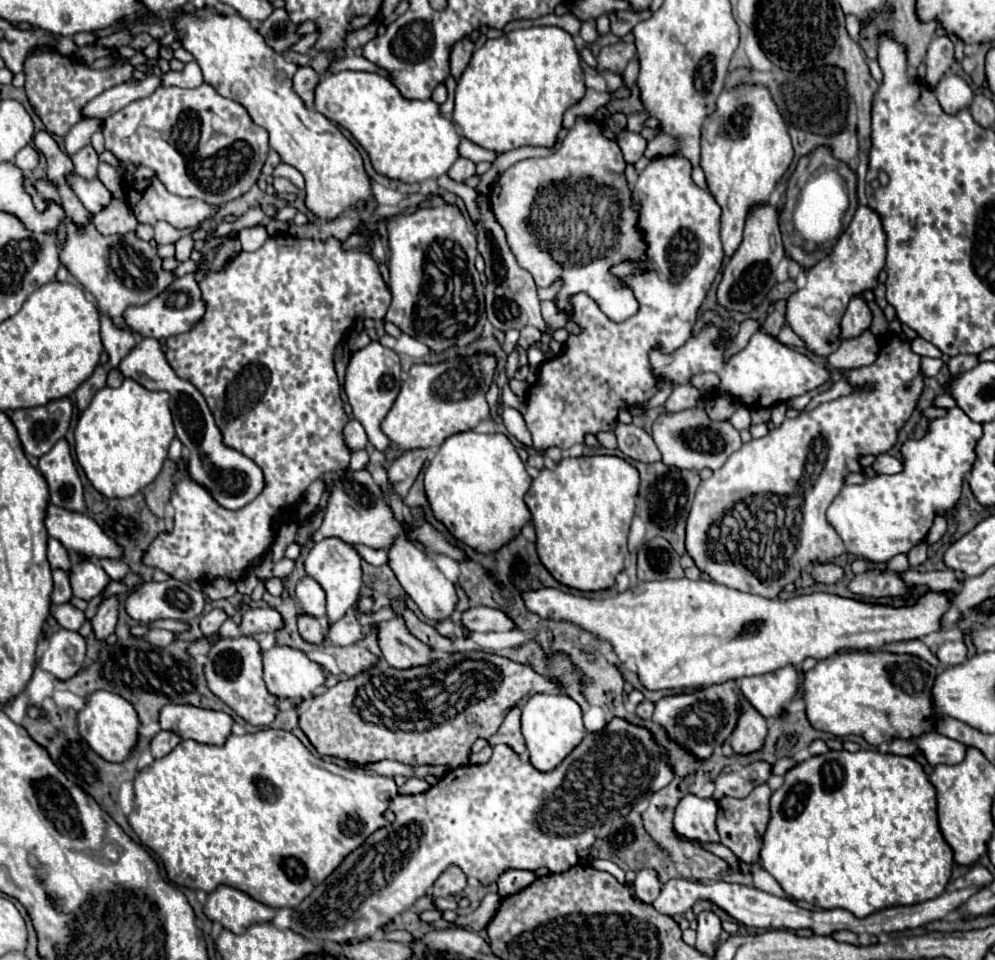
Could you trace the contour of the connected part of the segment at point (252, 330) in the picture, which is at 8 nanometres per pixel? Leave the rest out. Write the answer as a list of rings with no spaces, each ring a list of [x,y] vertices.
[[[280,234],[280,236],[268,238],[264,242],[264,246],[258,248],[256,252],[250,252],[250,254],[248,252],[240,252],[220,272],[210,272],[206,276],[206,280],[200,282],[200,290],[202,290],[202,300],[206,304],[206,312],[200,318],[200,322],[196,322],[188,332],[178,334],[178,336],[170,336],[166,340],[166,344],[168,344],[166,358],[168,358],[168,364],[174,368],[174,372],[180,378],[192,382],[202,392],[202,396],[206,398],[208,408],[210,408],[210,412],[212,412],[212,416],[214,416],[214,420],[216,420],[216,424],[218,424],[218,428],[222,432],[222,442],[228,448],[234,448],[234,450],[242,452],[244,456],[248,456],[250,460],[254,460],[262,468],[262,472],[264,472],[264,490],[250,504],[246,504],[244,508],[240,508],[240,510],[226,510],[226,508],[222,508],[210,496],[210,492],[206,492],[206,488],[202,488],[202,484],[190,480],[188,460],[184,458],[182,468],[180,468],[180,476],[178,476],[178,482],[176,482],[176,488],[172,490],[172,500],[170,500],[170,504],[176,510],[176,514],[174,514],[174,528],[170,532],[162,532],[162,536],[156,536],[156,540],[146,550],[146,556],[142,556],[142,562],[146,566],[162,570],[162,572],[166,572],[172,578],[182,580],[182,582],[210,584],[216,578],[226,578],[226,580],[238,582],[238,580],[244,578],[244,574],[250,572],[254,560],[262,558],[268,552],[268,548],[274,542],[274,534],[276,534],[276,526],[274,524],[276,524],[276,520],[280,516],[282,516],[284,522],[288,520],[288,514],[292,514],[296,510],[298,500],[302,500],[302,492],[306,492],[306,488],[316,478],[320,478],[322,474],[334,472],[338,468],[346,468],[348,466],[348,462],[350,462],[350,450],[344,446],[344,440],[342,440],[342,428],[348,422],[348,416],[342,410],[340,382],[338,382],[338,376],[336,376],[336,370],[334,370],[332,354],[334,354],[336,344],[342,340],[346,328],[350,328],[354,320],[358,320],[358,318],[360,320],[366,320],[366,318],[382,320],[386,316],[386,308],[390,308],[390,292],[388,292],[388,288],[386,288],[386,284],[384,284],[384,280],[380,276],[378,264],[370,258],[370,254],[356,252],[356,250],[344,252],[340,248],[340,242],[336,238],[328,238],[328,240],[300,240],[300,238],[292,238],[290,234]]]

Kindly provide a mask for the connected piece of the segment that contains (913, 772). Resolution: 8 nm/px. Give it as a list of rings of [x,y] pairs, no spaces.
[[[830,750],[824,756],[812,756],[794,768],[790,768],[784,776],[782,788],[778,788],[772,798],[770,798],[770,822],[764,834],[764,846],[760,852],[762,866],[766,872],[770,872],[776,882],[782,886],[786,894],[790,894],[796,900],[810,902],[818,908],[830,910],[830,908],[844,908],[852,912],[858,918],[866,918],[872,912],[878,912],[882,908],[890,906],[908,906],[908,904],[918,904],[930,898],[938,898],[952,874],[952,848],[946,844],[944,836],[940,834],[938,828],[938,814],[936,814],[936,790],[930,784],[924,768],[914,760],[914,758],[904,758],[904,756],[894,756],[894,754],[880,754],[878,750],[858,750],[858,752],[846,752],[846,750]]]

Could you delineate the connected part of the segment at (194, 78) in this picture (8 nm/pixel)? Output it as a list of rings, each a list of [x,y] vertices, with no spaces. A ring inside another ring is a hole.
[[[188,62],[184,66],[184,70],[180,72],[166,72],[162,74],[162,86],[178,86],[178,88],[196,88],[200,86],[204,80],[202,80],[202,72],[198,68],[196,62]]]

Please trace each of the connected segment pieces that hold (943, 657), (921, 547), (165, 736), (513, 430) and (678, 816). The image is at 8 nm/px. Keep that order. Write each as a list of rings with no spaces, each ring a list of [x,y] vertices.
[[[956,640],[956,642],[944,642],[936,656],[938,660],[944,664],[944,666],[954,666],[954,664],[960,664],[962,660],[966,660],[966,654],[968,654],[968,648],[962,640]]]
[[[922,542],[922,544],[916,544],[910,554],[908,554],[908,560],[910,560],[910,566],[916,566],[916,564],[922,564],[926,560],[926,552],[928,552],[928,544]]]
[[[160,730],[160,732],[154,736],[152,744],[150,744],[152,756],[154,756],[156,760],[160,760],[162,756],[166,756],[166,752],[172,752],[180,742],[182,742],[182,738],[180,738],[178,734],[174,734],[174,732],[166,732],[166,730]]]
[[[504,408],[502,420],[504,420],[508,432],[518,438],[518,442],[522,442],[526,448],[532,448],[532,446],[534,446],[534,444],[530,444],[530,432],[526,430],[524,418],[522,418],[522,414],[520,414],[518,410],[514,410],[514,408]]]
[[[686,796],[676,806],[674,814],[674,828],[680,836],[688,840],[696,840],[700,844],[706,842],[718,842],[718,830],[716,830],[716,802],[696,796]]]

